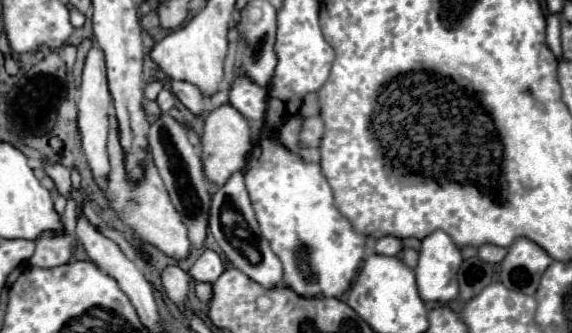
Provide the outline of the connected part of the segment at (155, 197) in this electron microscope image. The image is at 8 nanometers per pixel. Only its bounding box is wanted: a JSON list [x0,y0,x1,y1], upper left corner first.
[103,116,191,260]

